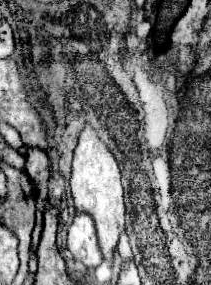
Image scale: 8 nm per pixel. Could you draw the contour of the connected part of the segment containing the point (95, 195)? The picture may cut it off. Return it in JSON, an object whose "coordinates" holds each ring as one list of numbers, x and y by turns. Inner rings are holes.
{"coordinates":[[86,123,80,133,78,145,74,149,70,189,72,189,74,207,90,213,96,223,98,243,100,243,104,259,112,259,118,237,124,231,124,189,122,189,120,179,122,179,122,175,120,175,120,167,118,167,114,155,110,153,106,143,102,143,102,139,96,135,94,127,90,123]]}

